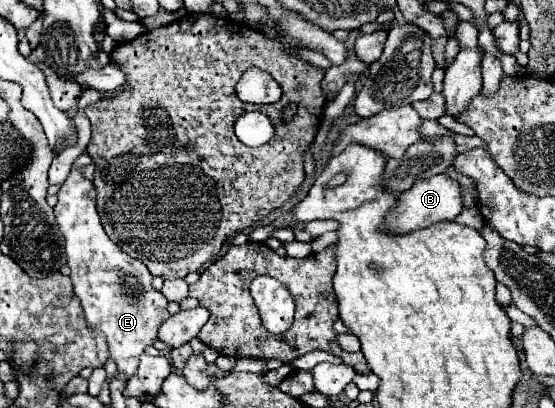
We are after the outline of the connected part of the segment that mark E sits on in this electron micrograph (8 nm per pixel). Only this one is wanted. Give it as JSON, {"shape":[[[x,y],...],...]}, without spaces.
{"shape":[[[81,169],[71,171],[57,197],[59,203],[55,205],[55,219],[65,235],[65,253],[67,265],[71,267],[69,277],[73,281],[75,295],[81,301],[89,327],[105,333],[111,359],[117,363],[117,369],[125,373],[125,379],[129,379],[137,371],[139,355],[153,343],[153,339],[157,339],[161,321],[169,317],[167,299],[161,291],[151,287],[153,277],[147,267],[123,253],[103,231],[95,207],[95,187],[83,177]]]}

